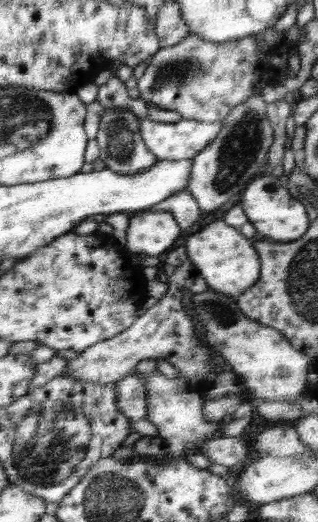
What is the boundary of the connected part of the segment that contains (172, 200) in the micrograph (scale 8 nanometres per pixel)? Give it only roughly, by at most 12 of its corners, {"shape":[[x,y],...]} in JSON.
{"shape":[[187,191],[174,193],[152,210],[175,215],[181,230],[190,232],[201,210]]}

